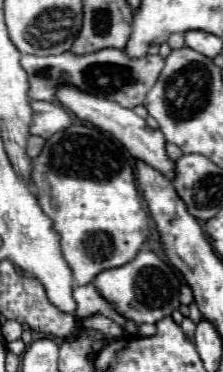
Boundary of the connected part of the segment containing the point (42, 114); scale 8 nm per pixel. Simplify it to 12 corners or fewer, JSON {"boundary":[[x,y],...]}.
{"boundary":[[32,101],[30,133],[44,139],[72,125],[60,103]]}

